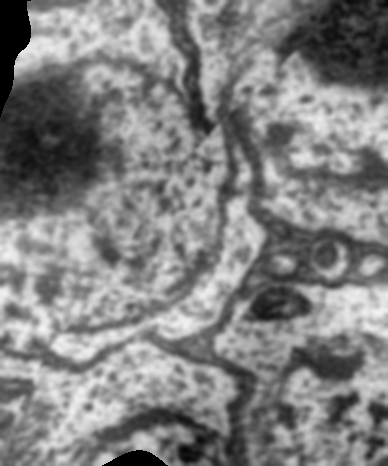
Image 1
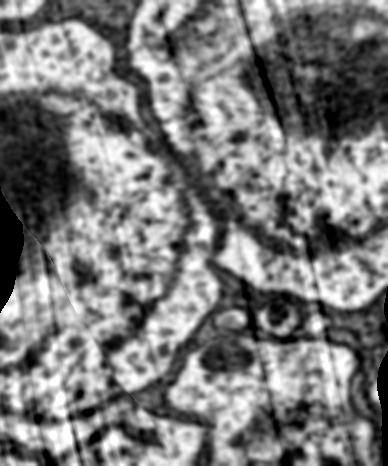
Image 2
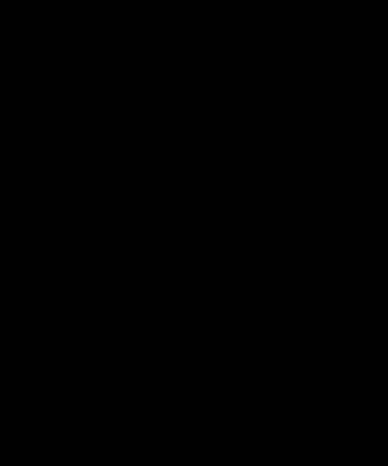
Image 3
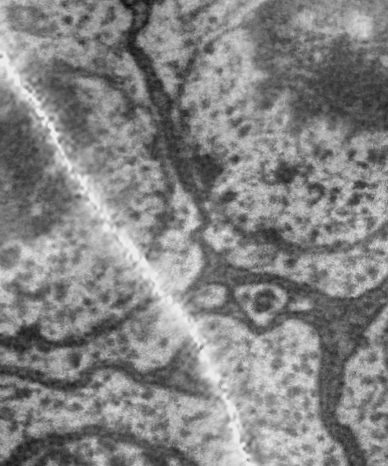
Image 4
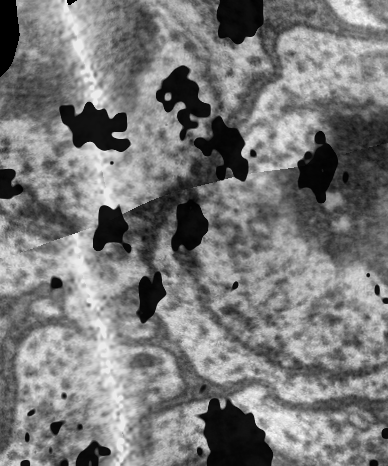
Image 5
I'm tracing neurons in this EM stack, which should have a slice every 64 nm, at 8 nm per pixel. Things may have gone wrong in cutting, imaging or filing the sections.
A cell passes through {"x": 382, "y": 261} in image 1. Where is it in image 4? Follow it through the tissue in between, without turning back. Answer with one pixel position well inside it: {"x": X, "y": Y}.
{"x": 300, "y": 305}

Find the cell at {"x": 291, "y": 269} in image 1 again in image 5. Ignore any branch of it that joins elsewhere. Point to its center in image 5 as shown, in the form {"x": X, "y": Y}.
{"x": 138, "y": 328}

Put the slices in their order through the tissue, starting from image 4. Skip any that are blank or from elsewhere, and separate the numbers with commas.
4, 5, 2, 1

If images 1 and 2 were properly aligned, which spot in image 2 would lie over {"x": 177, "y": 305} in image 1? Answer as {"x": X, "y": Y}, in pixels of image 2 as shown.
{"x": 124, "y": 354}

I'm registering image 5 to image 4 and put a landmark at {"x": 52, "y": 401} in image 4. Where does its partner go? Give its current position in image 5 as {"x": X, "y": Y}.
{"x": 305, "y": 422}

